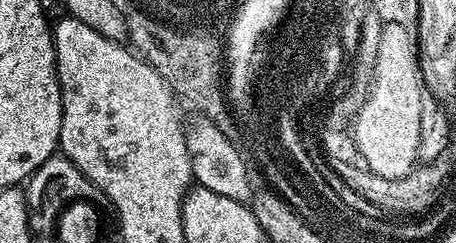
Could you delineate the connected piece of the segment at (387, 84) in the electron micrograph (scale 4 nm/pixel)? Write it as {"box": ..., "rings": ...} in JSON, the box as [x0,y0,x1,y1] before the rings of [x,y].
{"box":[350,24,424,180],"rings":[[[391,24],[380,26],[378,44],[377,70],[374,72],[374,84],[370,88],[369,98],[362,105],[361,111],[350,123],[350,137],[356,145],[356,154],[369,170],[373,170],[379,178],[402,180],[418,162],[418,112],[422,101],[424,81],[420,75],[420,56],[418,43],[410,40],[408,34]]]}

